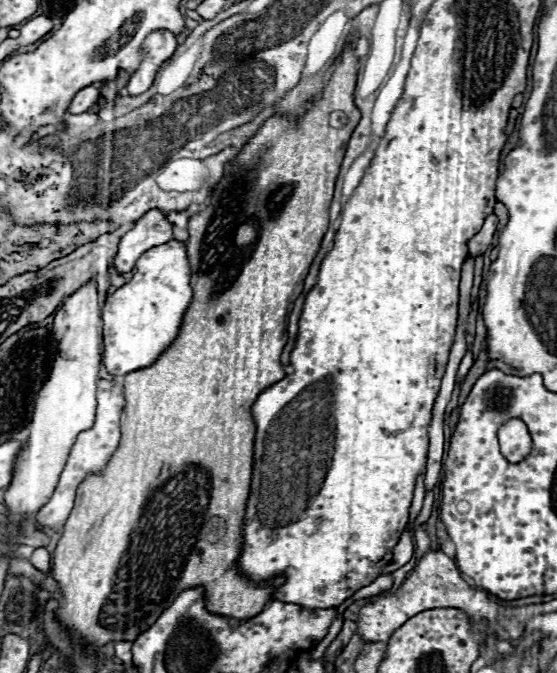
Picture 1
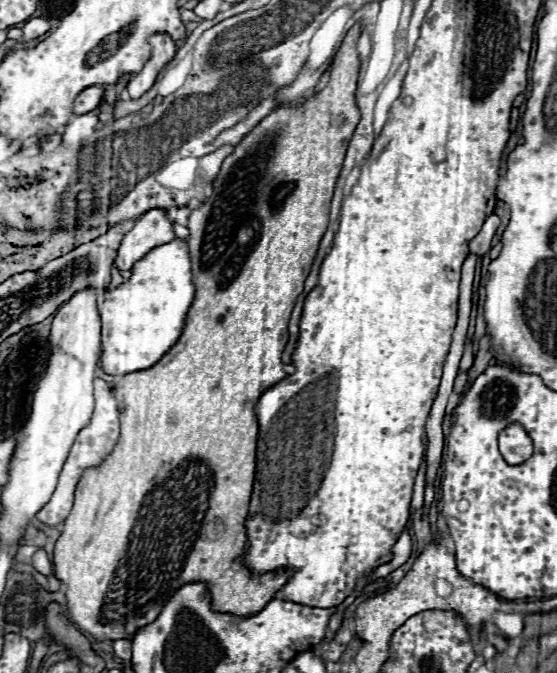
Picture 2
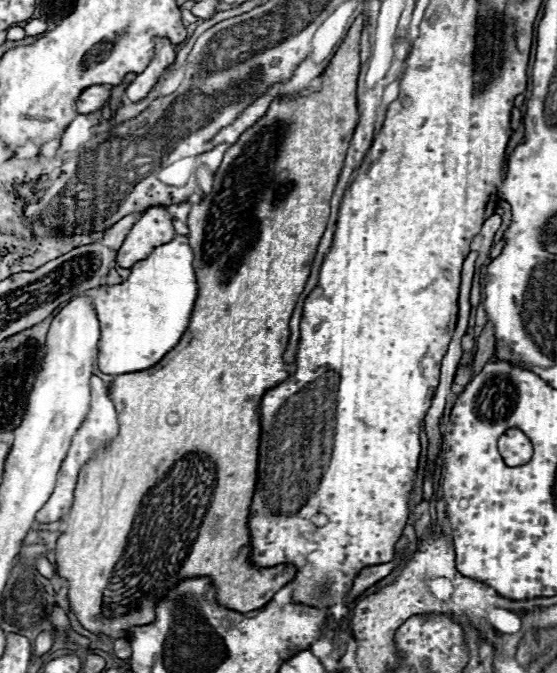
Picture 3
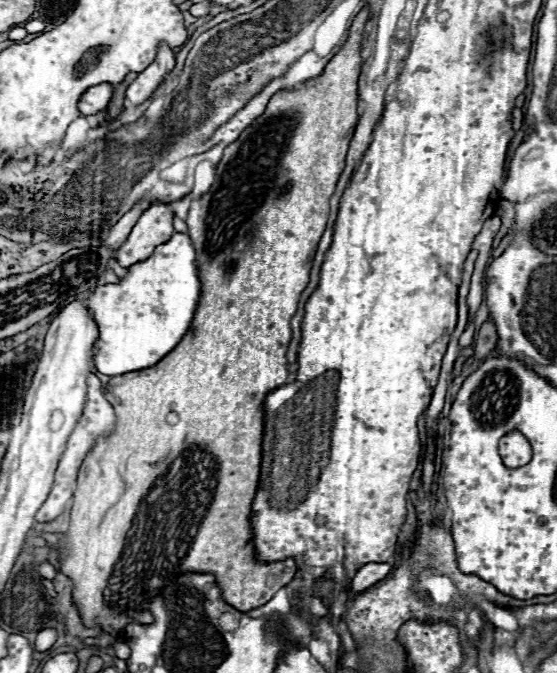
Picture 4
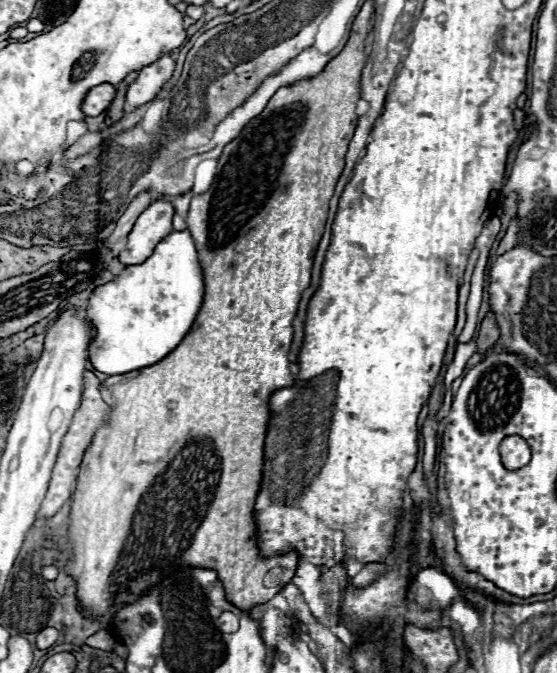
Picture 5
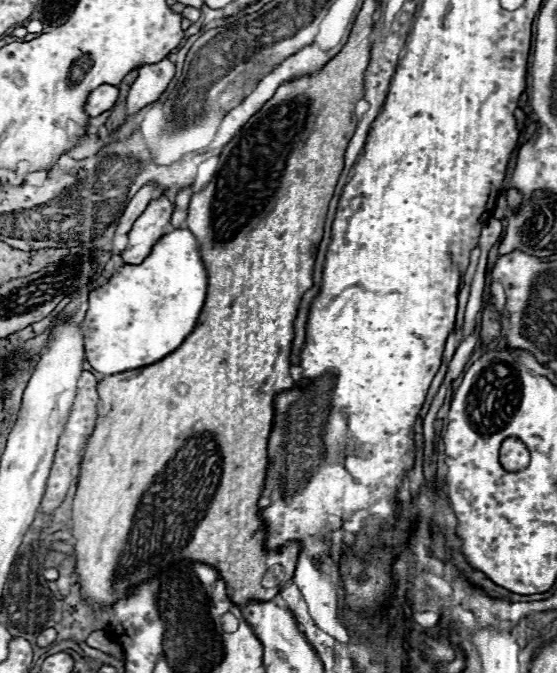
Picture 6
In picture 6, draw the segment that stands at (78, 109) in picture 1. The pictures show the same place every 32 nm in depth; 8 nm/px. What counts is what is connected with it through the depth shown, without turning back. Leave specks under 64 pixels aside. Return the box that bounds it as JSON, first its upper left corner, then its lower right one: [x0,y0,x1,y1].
[86,84,118,116]

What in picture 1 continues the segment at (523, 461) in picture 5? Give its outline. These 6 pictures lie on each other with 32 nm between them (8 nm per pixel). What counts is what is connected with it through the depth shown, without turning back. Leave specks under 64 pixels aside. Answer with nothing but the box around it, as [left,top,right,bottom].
[498,420,532,464]

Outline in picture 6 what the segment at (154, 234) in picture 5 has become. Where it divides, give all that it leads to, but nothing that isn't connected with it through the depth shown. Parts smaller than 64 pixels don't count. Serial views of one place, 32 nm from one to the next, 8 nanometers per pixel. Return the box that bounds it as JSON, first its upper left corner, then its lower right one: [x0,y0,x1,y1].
[120,196,174,264]

